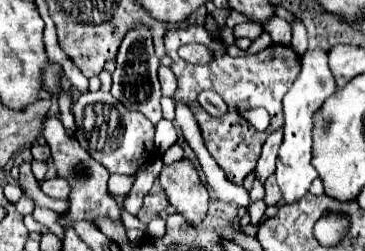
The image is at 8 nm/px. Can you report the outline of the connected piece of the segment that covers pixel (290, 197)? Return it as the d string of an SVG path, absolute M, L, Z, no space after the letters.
M313 49L301 55L301 73L287 91L283 99L283 111L285 111L285 137L283 145L279 149L277 159L277 185L281 189L283 201L287 205L299 201L315 179L315 167L311 165L311 129L313 129L313 113L325 103L327 97L335 93L335 79L327 65L327 53L323 49Z

